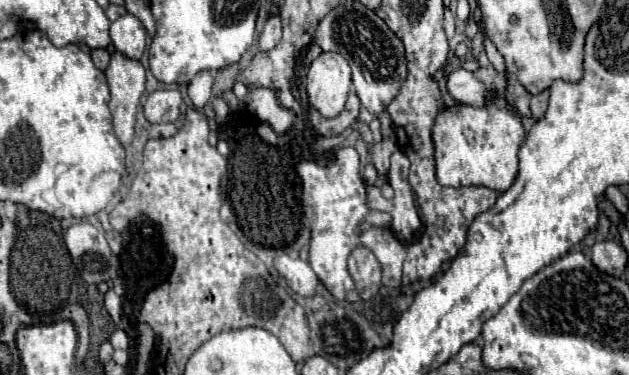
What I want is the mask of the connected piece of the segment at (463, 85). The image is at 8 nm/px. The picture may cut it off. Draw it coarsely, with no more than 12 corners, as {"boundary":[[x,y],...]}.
{"boundary":[[474,73],[448,75],[448,93],[460,103],[482,107],[488,87]]}

